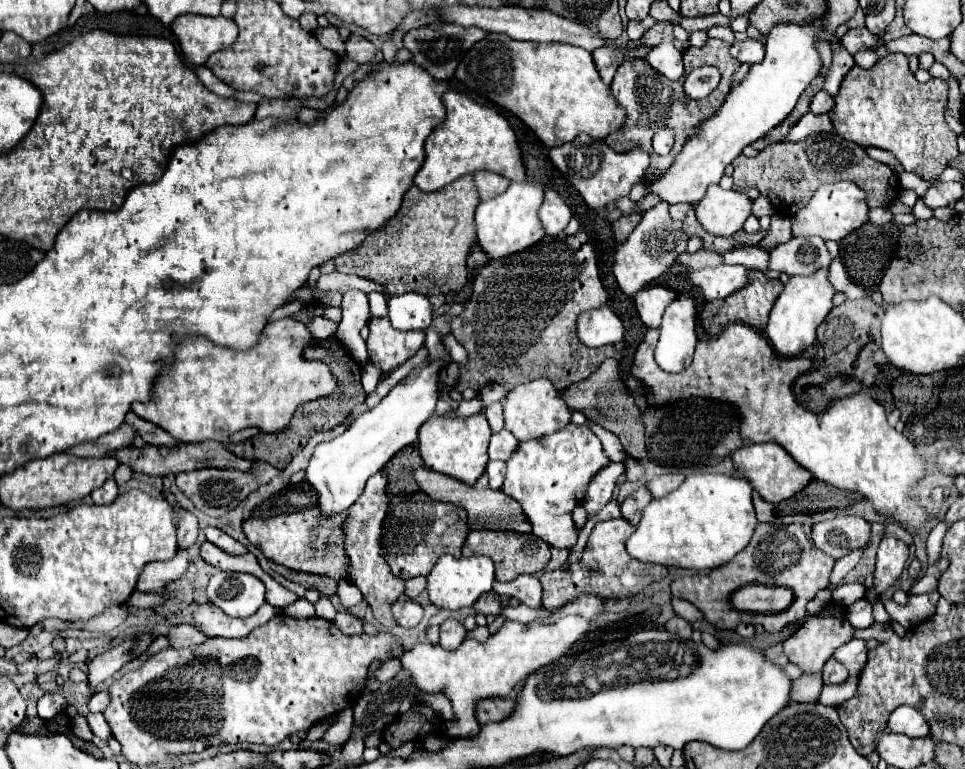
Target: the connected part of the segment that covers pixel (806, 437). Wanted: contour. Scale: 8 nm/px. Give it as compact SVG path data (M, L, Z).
M729 324L723 330L723 334L719 334L715 340L699 342L695 356L693 356L693 364L685 368L685 372L679 372L679 374L667 374L667 372L661 372L661 368L657 368L657 362L653 360L657 336L659 336L657 330L647 330L643 342L639 344L635 352L635 362L633 362L631 372L651 388L659 406L681 400L685 396L705 396L705 398L729 400L737 404L737 408L741 410L741 416L743 416L741 436L747 442L773 442L775 440L779 446L783 446L793 456L797 464L809 470L815 480L827 482L839 490L859 492L865 500L873 504L877 514L899 522L903 528L911 526L915 530L921 530L929 522L927 508L919 504L919 498L911 494L921 484L921 478L927 474L927 460L919 456L915 444L911 444L901 432L889 426L883 406L877 404L869 394L859 392L859 394L853 394L841 400L833 400L829 410L825 410L823 414L813 414L805 410L803 406L795 402L791 386L801 374L813 370L813 362L803 356L779 358L773 352L771 344L755 328L745 326L745 324Z

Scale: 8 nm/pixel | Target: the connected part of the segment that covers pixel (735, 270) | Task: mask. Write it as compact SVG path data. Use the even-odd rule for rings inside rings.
M719 264L715 268L689 270L687 278L693 282L693 286L701 290L705 300L727 298L749 282L745 266L727 266L727 264Z

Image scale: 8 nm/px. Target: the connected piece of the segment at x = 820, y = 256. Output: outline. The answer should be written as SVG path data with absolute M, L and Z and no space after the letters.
M819 236L791 238L771 252L769 268L787 276L811 276L819 268L829 268L831 254Z

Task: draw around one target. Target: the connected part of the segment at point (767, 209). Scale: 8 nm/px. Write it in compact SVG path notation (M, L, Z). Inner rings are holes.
M759 196L757 200L753 200L753 214L755 214L757 218L761 218L761 216L771 216L771 214L773 214L773 208L771 208L767 196Z

